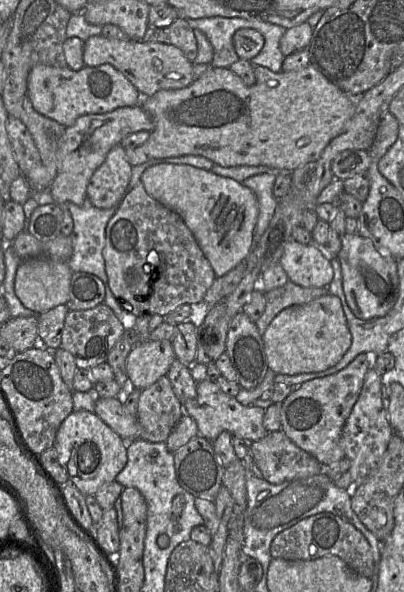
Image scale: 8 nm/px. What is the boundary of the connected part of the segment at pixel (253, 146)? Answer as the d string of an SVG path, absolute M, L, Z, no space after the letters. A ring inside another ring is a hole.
M311 64L287 72L273 72L259 65L253 69L256 78L253 85L246 85L230 67L212 68L185 88L159 90L152 96L142 97L139 105L151 116L153 130L143 145L126 150L128 162L136 166L156 158L195 155L223 167L263 165L292 172L317 160L330 141L345 130L359 97L350 97Z

